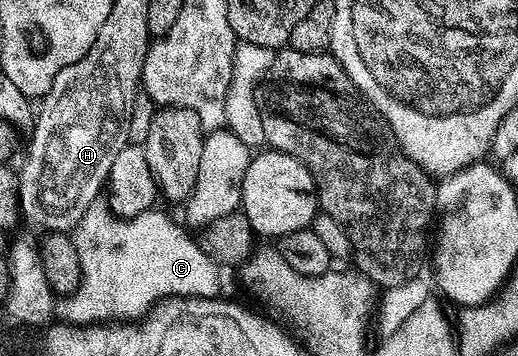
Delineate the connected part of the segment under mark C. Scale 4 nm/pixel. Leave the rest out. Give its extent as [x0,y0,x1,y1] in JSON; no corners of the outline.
[54,201,221,325]

